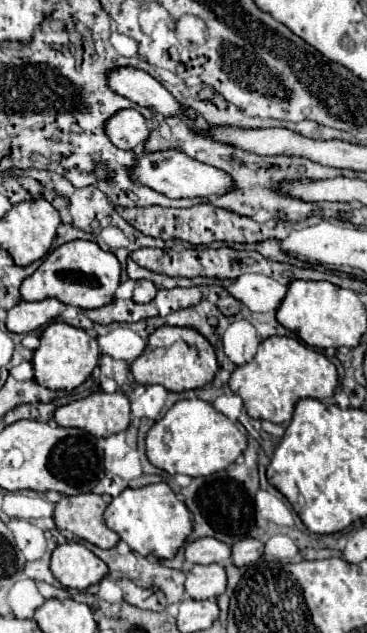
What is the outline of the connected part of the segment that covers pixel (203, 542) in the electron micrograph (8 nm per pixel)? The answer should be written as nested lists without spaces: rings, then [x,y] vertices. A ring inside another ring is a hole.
[[[206,537],[196,539],[186,545],[186,563],[220,563],[222,559],[228,559],[232,553],[230,545],[222,545],[222,541]]]

